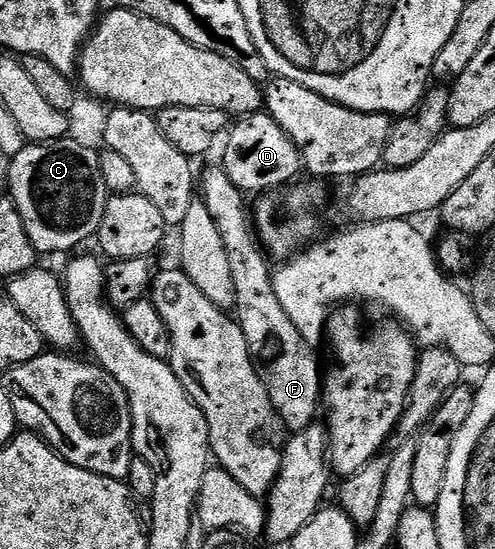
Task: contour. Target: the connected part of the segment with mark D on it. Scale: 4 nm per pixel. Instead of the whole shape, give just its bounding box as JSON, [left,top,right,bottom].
[222,112,302,196]

